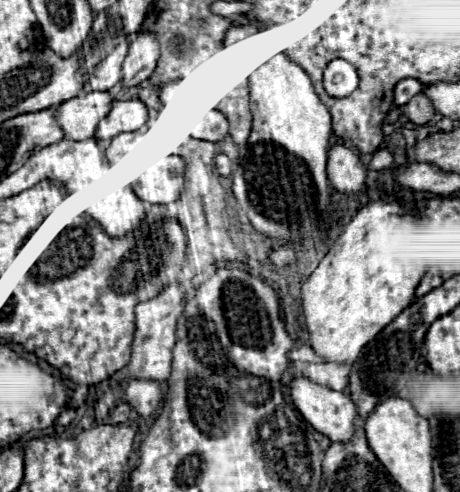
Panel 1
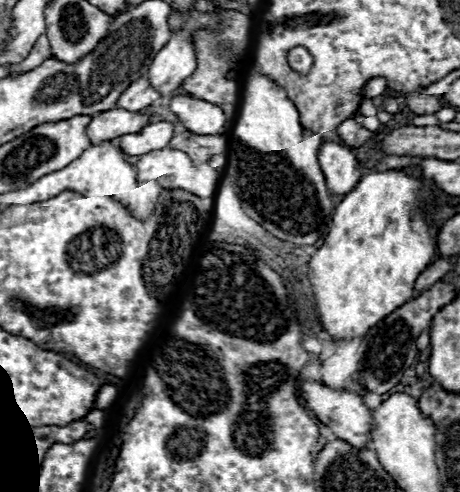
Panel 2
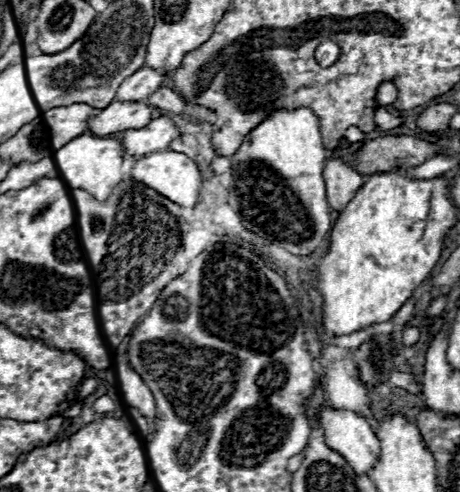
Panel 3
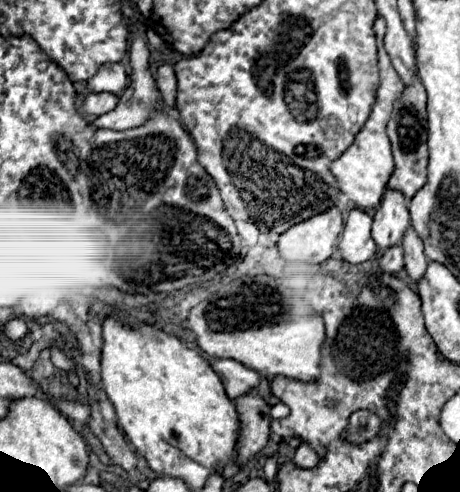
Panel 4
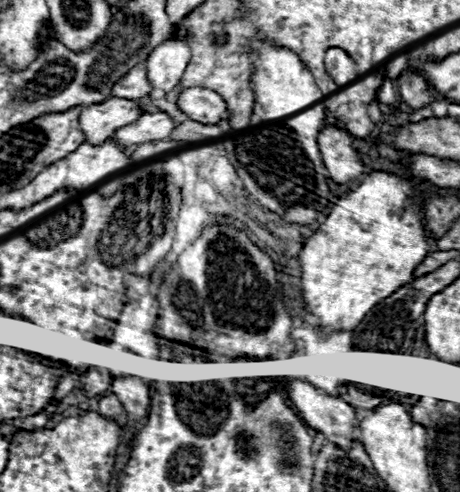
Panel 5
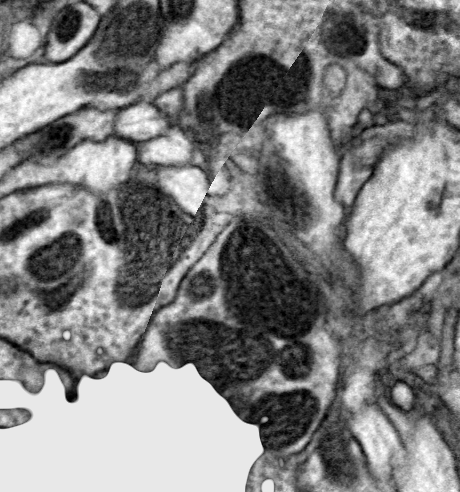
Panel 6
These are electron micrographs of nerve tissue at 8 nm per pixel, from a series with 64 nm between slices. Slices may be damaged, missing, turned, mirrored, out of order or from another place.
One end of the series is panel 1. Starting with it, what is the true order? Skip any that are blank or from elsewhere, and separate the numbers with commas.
1, 5, 2, 3, 4, 6

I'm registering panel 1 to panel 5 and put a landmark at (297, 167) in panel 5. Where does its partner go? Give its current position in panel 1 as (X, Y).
(309, 202)

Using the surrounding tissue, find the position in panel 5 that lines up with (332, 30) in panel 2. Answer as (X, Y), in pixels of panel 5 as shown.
(368, 32)

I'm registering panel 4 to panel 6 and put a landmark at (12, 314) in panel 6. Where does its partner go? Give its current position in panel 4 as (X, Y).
(268, 30)

